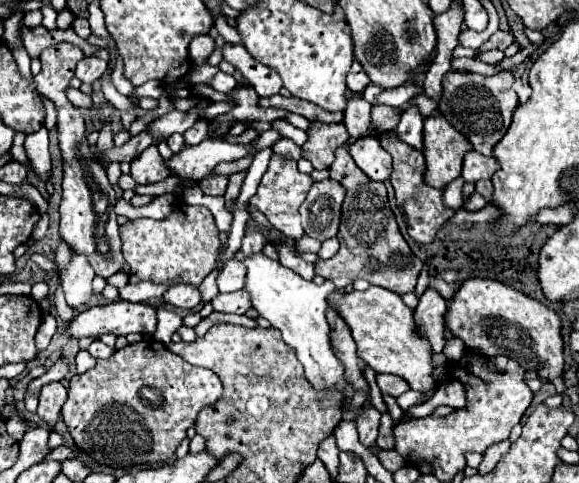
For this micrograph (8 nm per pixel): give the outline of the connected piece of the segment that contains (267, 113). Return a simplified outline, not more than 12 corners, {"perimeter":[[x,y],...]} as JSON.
{"perimeter":[[253,86],[235,88],[237,106],[213,120],[271,122],[285,116],[281,108],[261,108]]}

